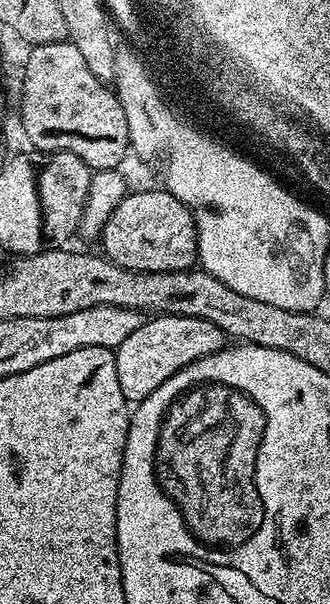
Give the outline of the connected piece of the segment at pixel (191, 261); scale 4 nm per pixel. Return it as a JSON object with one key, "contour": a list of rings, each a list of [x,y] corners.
{"contour":[[[159,186],[148,192],[128,191],[113,214],[109,214],[102,240],[102,255],[130,272],[186,272],[194,269],[199,259],[193,214]]]}

